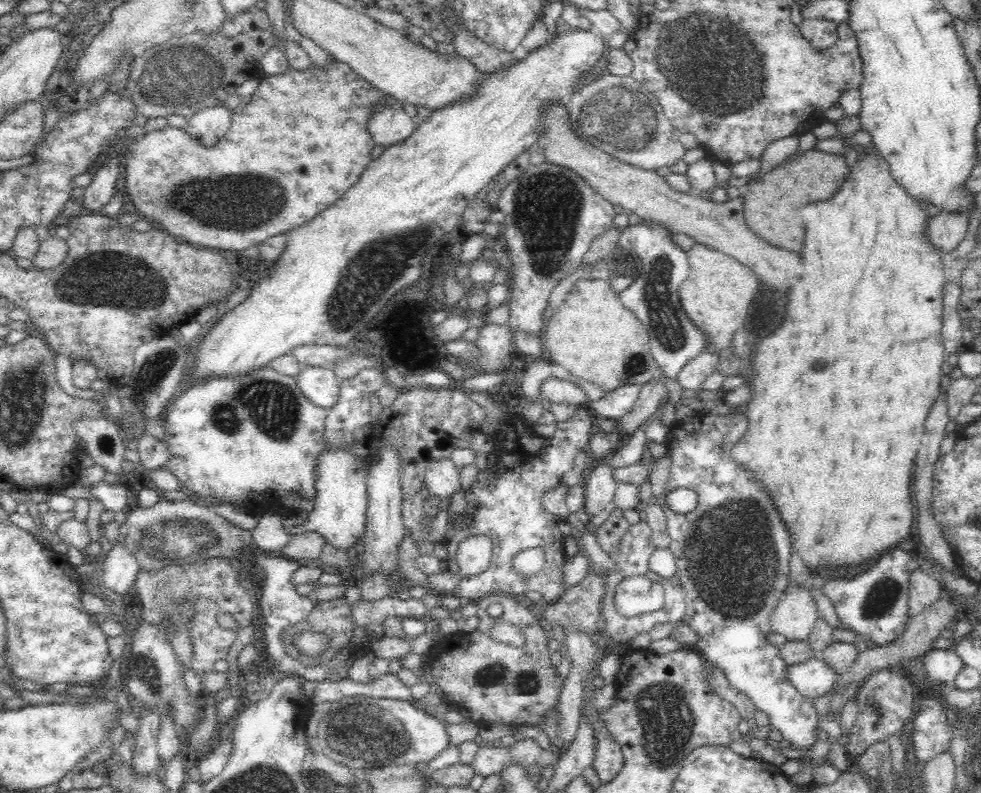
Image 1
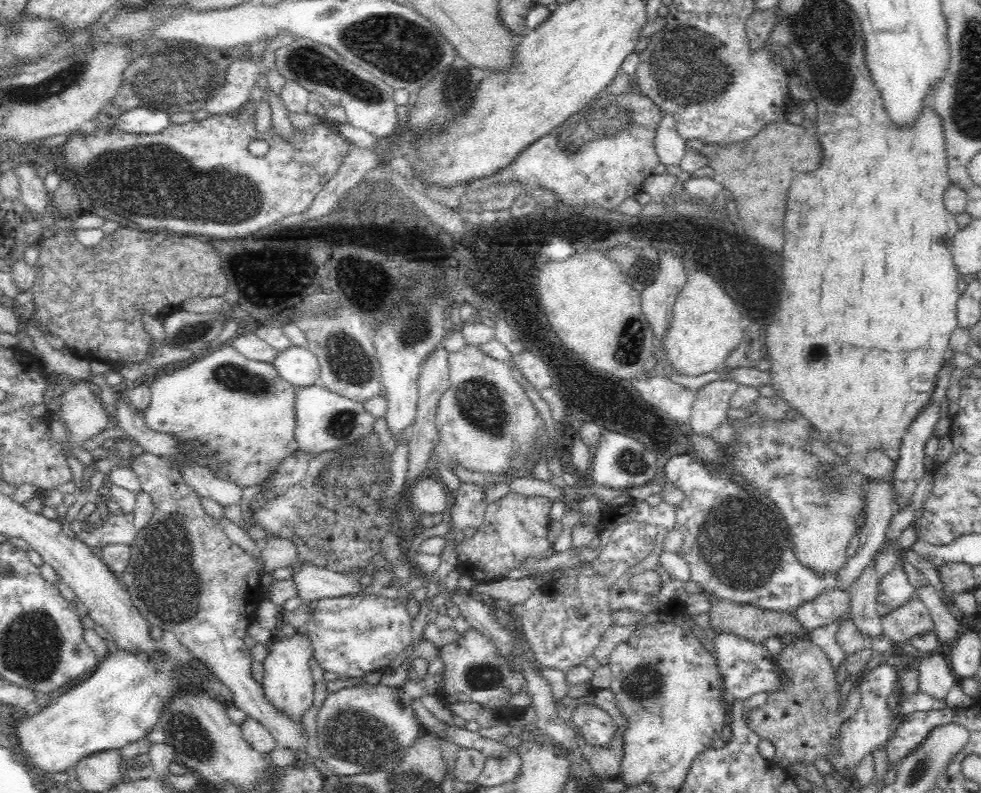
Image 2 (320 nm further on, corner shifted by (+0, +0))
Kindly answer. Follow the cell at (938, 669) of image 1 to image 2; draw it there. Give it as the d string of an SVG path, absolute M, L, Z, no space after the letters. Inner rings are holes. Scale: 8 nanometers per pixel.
M942 653L916 661L918 672L918 691L936 699L945 699L950 689L957 684L957 679L950 670L949 662Z

